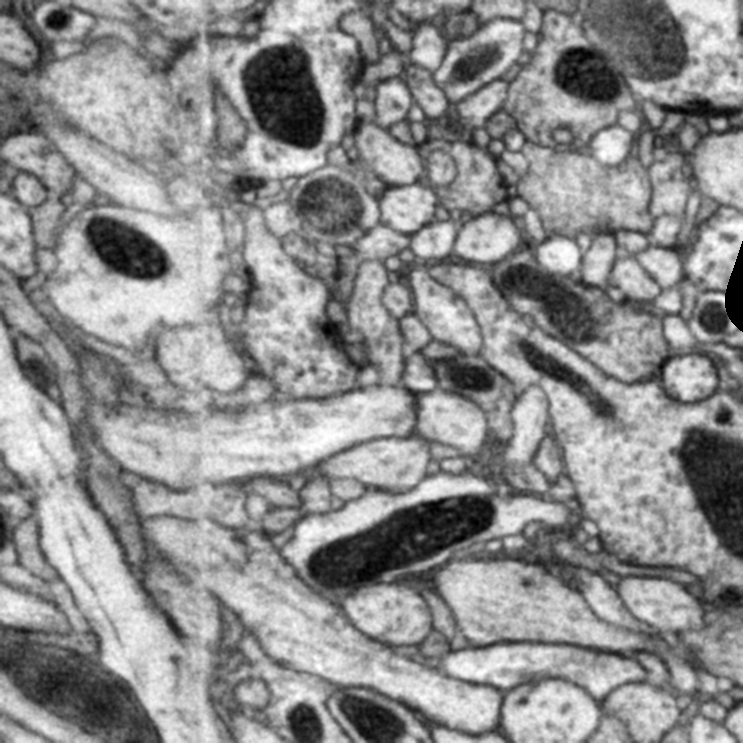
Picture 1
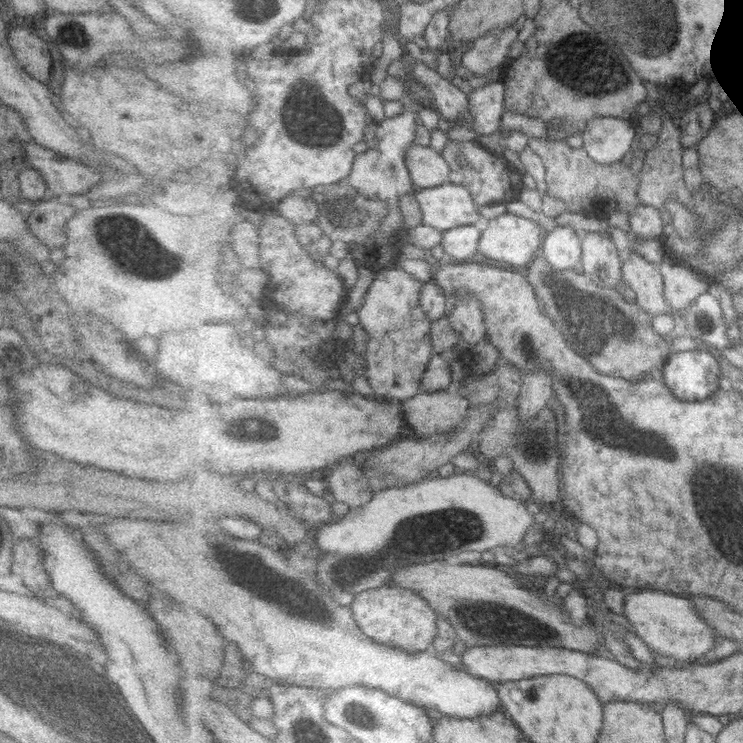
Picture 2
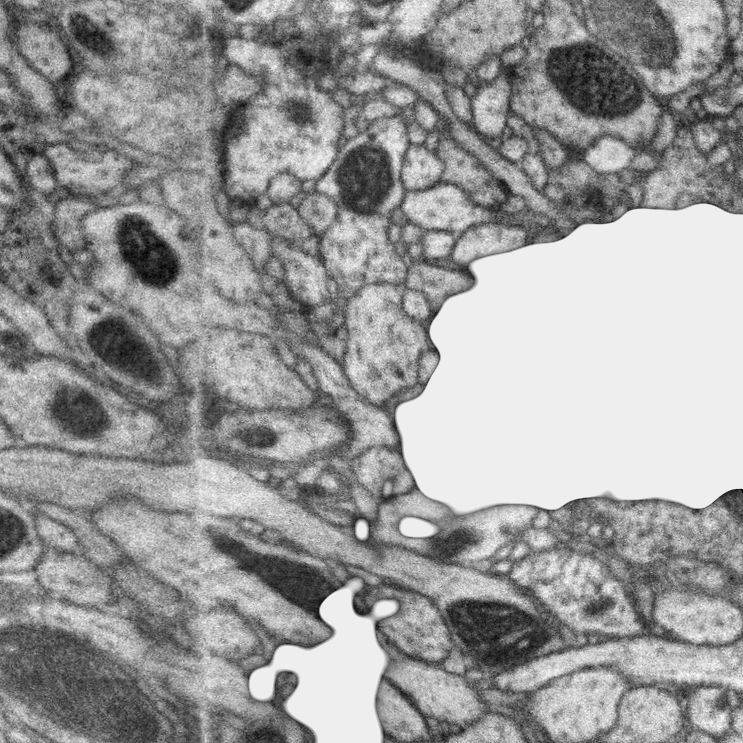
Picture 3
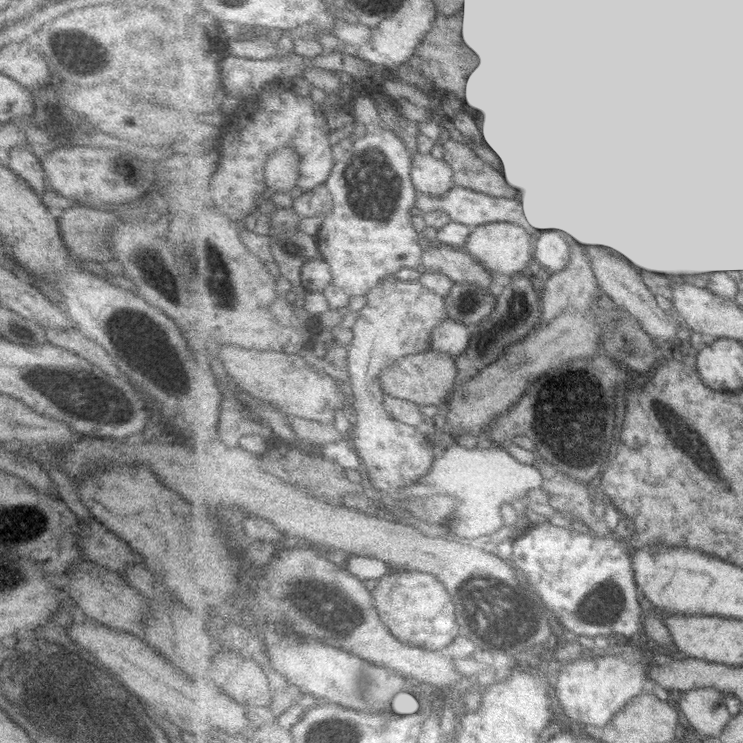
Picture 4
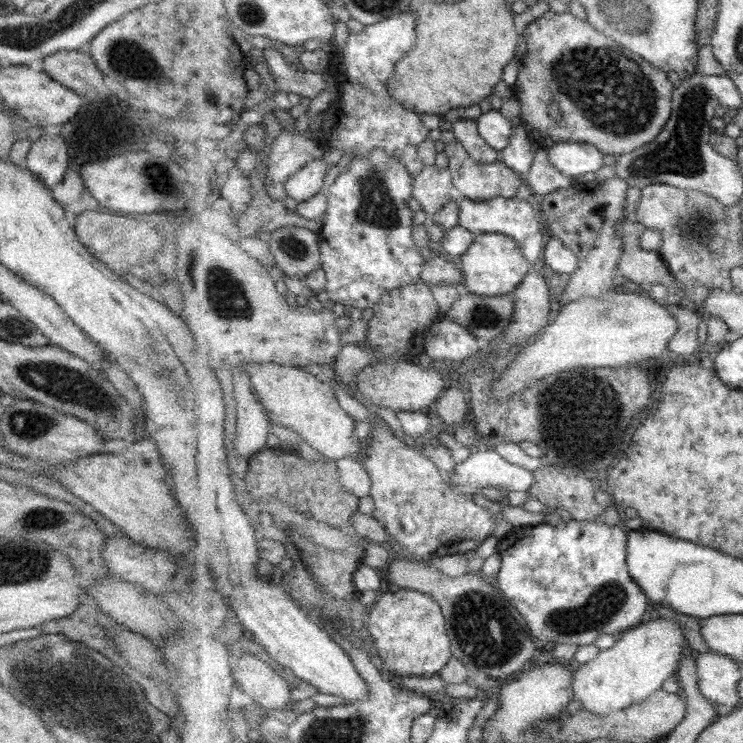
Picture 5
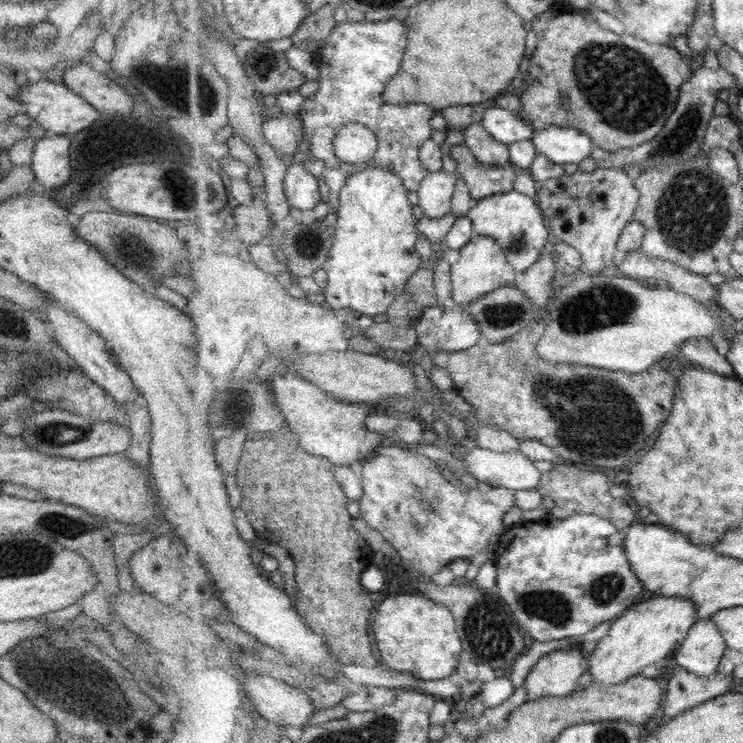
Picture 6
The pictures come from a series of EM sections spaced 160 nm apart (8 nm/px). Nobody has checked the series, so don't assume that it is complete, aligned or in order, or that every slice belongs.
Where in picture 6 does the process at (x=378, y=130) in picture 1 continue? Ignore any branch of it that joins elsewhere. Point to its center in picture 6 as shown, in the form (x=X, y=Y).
(x=436, y=195)

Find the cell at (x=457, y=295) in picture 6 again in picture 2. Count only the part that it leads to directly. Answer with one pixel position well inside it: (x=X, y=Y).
(x=512, y=239)

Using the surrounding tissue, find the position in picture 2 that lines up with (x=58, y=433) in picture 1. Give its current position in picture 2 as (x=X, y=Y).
(x=34, y=440)

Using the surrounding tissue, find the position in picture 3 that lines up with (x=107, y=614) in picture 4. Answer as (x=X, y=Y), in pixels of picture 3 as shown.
(x=102, y=605)

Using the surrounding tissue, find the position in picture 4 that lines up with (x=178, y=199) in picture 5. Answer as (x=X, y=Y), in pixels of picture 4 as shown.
(x=170, y=196)

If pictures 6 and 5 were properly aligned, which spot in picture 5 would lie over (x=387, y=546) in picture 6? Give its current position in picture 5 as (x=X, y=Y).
(x=393, y=548)

